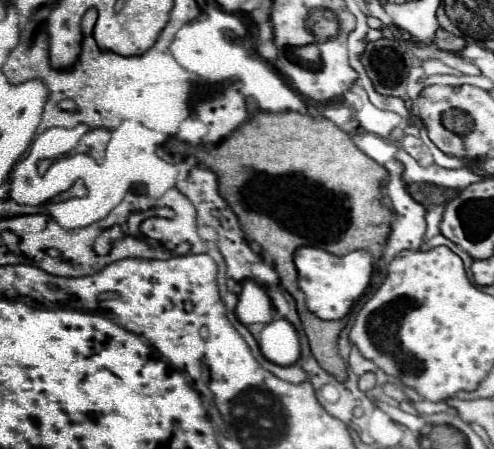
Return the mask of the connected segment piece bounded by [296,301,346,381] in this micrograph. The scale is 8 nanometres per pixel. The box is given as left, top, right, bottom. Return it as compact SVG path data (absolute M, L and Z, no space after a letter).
M296 301L296 309L318 365L328 373L332 373L338 381L346 381L346 363L338 355L338 335L344 329L346 321L318 319L314 313L308 311L306 301Z

